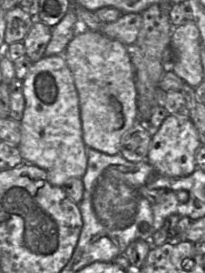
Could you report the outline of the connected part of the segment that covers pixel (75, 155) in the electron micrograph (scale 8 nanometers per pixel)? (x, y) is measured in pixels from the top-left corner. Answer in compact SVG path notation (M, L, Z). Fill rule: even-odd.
M44 56L32 63L22 82L25 108L17 147L24 163L45 170L47 180L55 186L63 187L70 178L82 179L88 157L82 135L79 96L64 56Z

